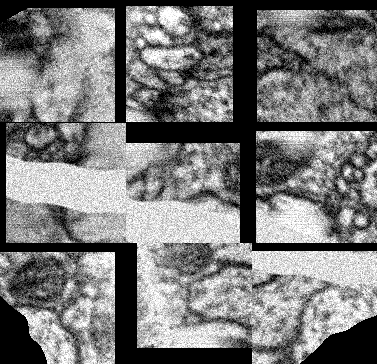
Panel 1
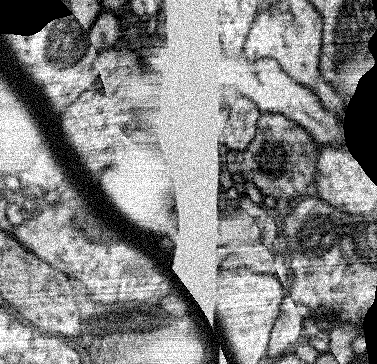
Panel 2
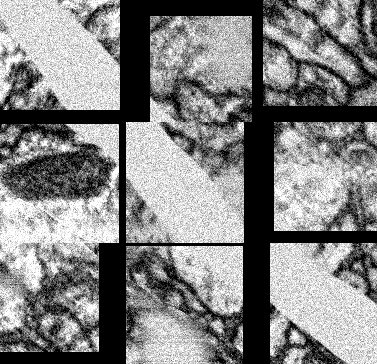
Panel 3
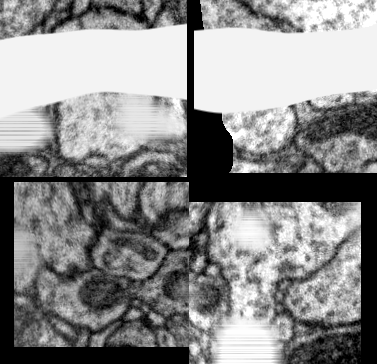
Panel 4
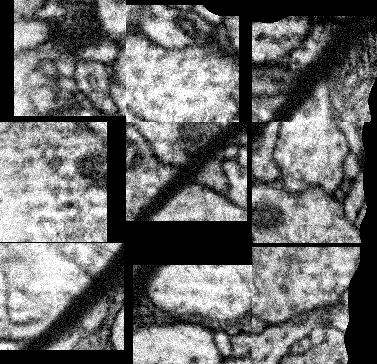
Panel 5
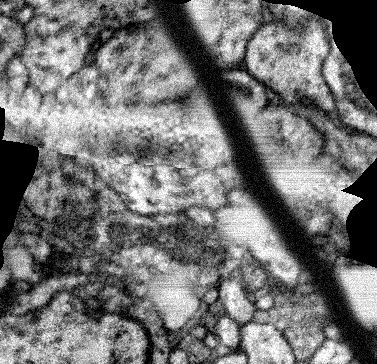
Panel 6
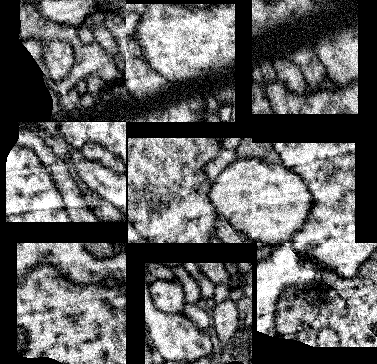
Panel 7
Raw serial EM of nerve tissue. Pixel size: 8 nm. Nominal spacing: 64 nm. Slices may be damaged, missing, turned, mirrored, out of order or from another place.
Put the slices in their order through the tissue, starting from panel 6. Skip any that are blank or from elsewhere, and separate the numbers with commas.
6, 4, 2, 3, 1, 5, 7

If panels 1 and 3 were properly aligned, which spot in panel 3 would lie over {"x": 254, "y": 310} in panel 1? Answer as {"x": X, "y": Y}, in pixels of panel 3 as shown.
{"x": 203, "y": 52}

